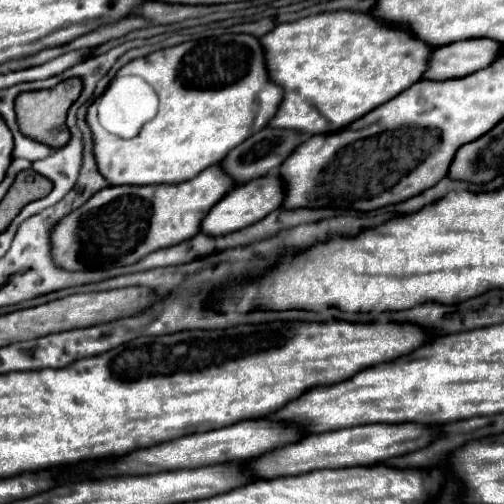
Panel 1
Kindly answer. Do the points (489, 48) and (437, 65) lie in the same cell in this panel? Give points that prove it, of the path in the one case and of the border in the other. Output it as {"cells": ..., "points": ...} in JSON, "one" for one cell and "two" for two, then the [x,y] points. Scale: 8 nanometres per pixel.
{"cells":"one","points":[[475,62],[439,67]]}

